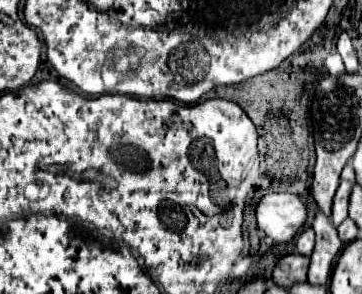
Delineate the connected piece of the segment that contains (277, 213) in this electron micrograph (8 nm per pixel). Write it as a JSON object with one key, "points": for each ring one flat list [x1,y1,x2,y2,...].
{"points":[[265,194,255,208,257,226,275,242,289,242,305,224,307,208,297,194]]}

